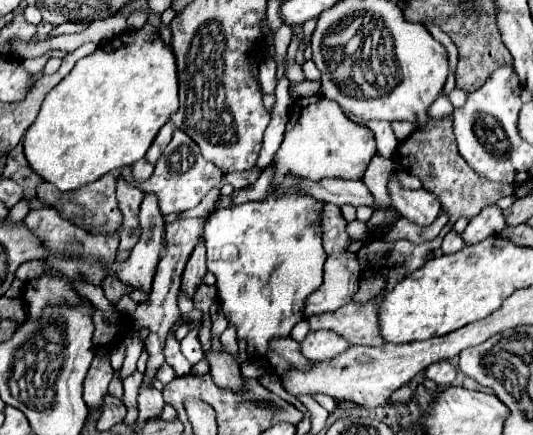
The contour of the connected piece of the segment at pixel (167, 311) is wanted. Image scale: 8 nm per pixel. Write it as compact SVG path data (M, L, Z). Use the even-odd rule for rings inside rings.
M186 218L186 220L176 220L172 224L166 226L166 254L164 258L160 260L158 268L156 268L156 276L154 276L154 282L152 282L152 292L150 292L150 298L146 304L138 304L136 310L130 314L130 320L128 324L130 326L148 326L150 334L148 338L144 340L146 344L146 350L150 354L148 358L148 366L146 366L146 372L144 372L144 386L150 386L156 370L160 368L160 364L164 362L164 340L168 336L168 332L172 330L172 326L178 322L180 318L180 310L178 310L178 292L180 292L180 278L182 278L182 270L186 266L186 260L188 260L188 254L194 250L202 230L204 230L204 218Z

